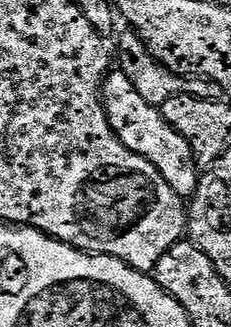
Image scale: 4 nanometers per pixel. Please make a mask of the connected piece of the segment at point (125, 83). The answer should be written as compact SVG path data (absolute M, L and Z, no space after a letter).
M114 69L105 82L104 101L111 124L129 149L136 150L138 154L154 162L175 188L175 192L180 194L182 199L189 200L197 190L197 170L193 167L193 154L189 151L190 139L175 132L172 125L169 127L167 123L161 122L156 126L153 123L161 118L158 107L141 93L132 77L122 70Z

